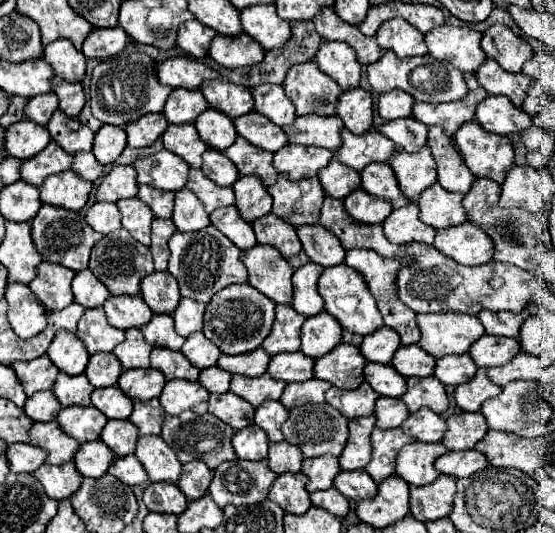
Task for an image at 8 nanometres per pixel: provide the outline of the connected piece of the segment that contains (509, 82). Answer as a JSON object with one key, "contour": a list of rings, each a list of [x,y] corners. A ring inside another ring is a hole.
{"contour":[[[488,58],[480,70],[476,70],[478,84],[488,92],[488,94],[502,94],[512,100],[516,108],[522,106],[526,92],[532,86],[532,80],[524,74],[512,74],[506,72],[498,62]]]}

